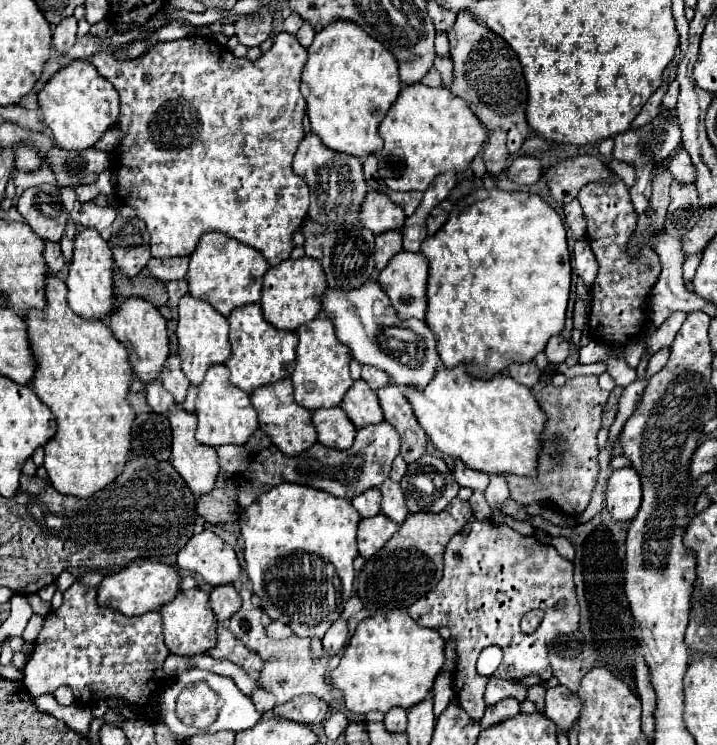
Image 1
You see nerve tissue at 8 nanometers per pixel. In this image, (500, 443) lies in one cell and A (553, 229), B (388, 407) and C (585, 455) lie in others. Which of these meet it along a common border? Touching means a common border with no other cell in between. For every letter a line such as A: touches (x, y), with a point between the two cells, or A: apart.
A: touches (471, 373)
B: touches (414, 414)
C: touches (540, 443)

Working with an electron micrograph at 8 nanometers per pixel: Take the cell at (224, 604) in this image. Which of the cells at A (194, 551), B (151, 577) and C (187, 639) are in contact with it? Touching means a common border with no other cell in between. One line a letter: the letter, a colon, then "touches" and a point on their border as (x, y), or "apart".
A: touches (225, 583)
B: apart
C: touches (211, 608)

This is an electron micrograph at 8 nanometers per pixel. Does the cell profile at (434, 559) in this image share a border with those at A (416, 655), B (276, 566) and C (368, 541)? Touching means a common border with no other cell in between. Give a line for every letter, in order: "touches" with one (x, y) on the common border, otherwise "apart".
A: touches (388, 610)
B: touches (353, 583)
C: touches (385, 545)

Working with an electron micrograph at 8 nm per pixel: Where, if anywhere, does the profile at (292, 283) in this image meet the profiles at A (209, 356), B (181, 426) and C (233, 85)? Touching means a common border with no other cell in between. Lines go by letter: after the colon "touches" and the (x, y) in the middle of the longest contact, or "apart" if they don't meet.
A: apart
B: apart
C: touches (280, 262)

